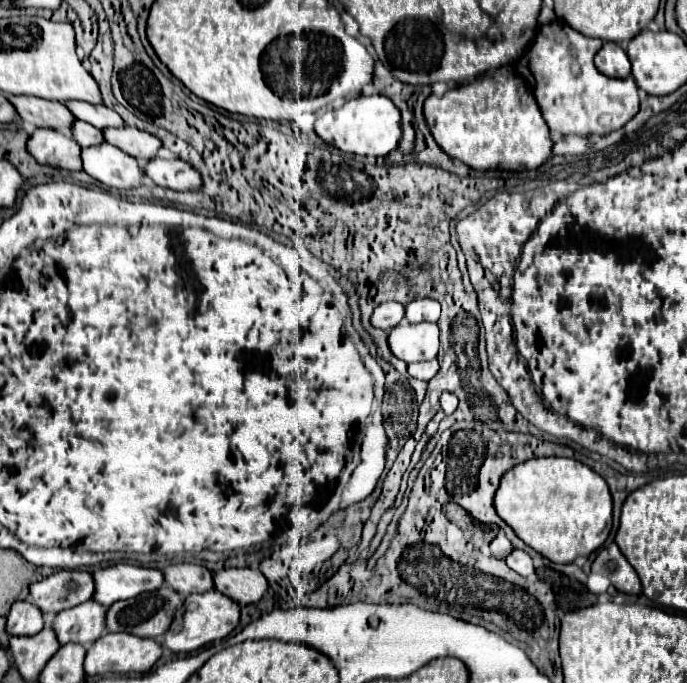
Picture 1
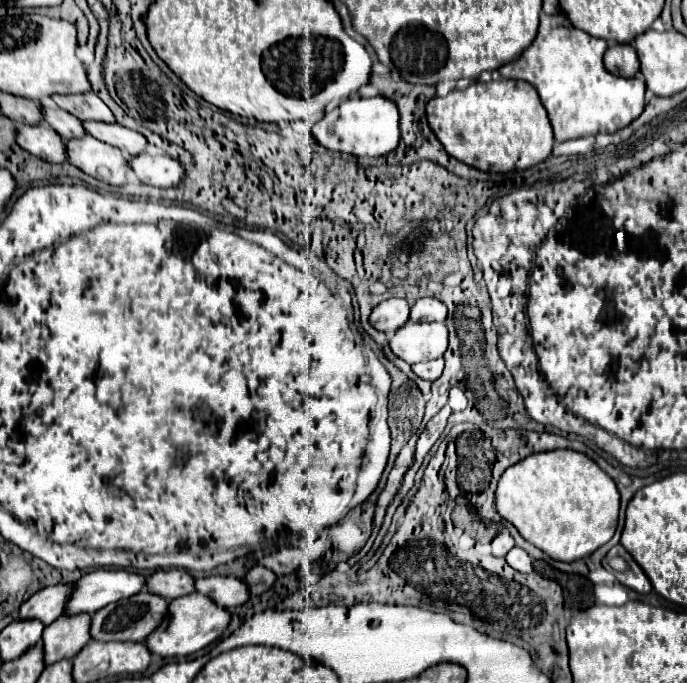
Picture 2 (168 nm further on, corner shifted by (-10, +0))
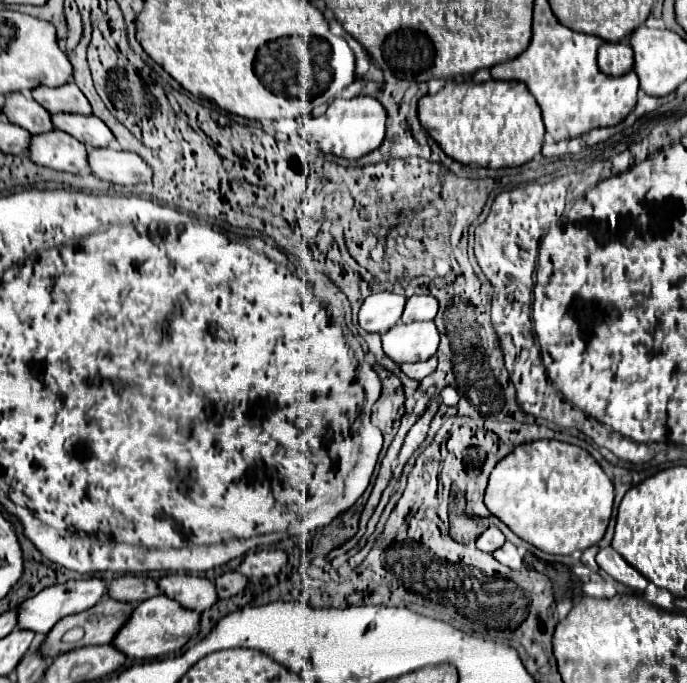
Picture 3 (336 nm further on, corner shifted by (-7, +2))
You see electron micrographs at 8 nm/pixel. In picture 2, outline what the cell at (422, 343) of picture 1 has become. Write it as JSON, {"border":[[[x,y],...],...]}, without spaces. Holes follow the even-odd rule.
{"border":[[[406,322],[390,340],[392,352],[408,364],[428,362],[444,356],[448,330],[444,322]]]}

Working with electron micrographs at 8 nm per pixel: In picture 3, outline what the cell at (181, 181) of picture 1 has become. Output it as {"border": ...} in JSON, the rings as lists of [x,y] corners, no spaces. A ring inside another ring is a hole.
{"border":[[[89,148],[89,166],[101,180],[113,184],[143,184],[151,182],[151,166],[135,152],[115,148]]]}

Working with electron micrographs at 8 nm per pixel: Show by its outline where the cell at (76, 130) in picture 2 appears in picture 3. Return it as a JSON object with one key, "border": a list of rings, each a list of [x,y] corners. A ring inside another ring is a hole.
{"border":[[[19,92],[7,96],[7,102],[3,104],[3,114],[13,124],[29,130],[31,134],[45,134],[45,132],[55,130],[51,114],[41,104],[37,104],[35,100],[25,98]]]}

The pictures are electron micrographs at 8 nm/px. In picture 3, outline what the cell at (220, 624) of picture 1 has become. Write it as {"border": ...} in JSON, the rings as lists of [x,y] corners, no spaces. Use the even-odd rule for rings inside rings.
{"border":[[[155,596],[155,598],[141,602],[135,608],[133,616],[125,624],[125,628],[121,628],[121,632],[115,636],[113,644],[131,660],[165,656],[171,652],[179,652],[191,638],[197,636],[199,620],[201,620],[199,612],[183,608],[181,604],[177,604],[175,600],[167,596]]]}

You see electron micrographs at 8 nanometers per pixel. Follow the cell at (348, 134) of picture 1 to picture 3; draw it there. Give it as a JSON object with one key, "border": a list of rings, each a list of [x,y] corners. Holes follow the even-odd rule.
{"border":[[[357,96],[351,100],[337,98],[329,104],[323,116],[305,122],[303,136],[307,142],[315,144],[325,154],[355,160],[381,146],[381,142],[385,140],[385,120],[387,120],[387,112],[383,104],[371,96]]]}

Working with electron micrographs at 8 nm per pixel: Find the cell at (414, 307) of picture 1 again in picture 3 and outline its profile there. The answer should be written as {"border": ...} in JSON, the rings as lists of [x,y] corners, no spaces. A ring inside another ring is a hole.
{"border":[[[411,296],[407,298],[405,312],[403,312],[403,322],[413,322],[413,320],[433,320],[437,316],[439,302],[433,296]]]}

